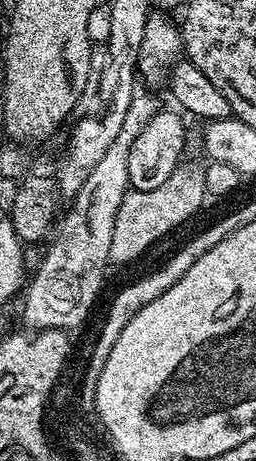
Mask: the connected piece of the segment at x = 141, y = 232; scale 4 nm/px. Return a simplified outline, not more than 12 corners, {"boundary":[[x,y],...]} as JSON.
{"boundary":[[205,166],[129,190],[109,262],[130,263],[207,202]]}

